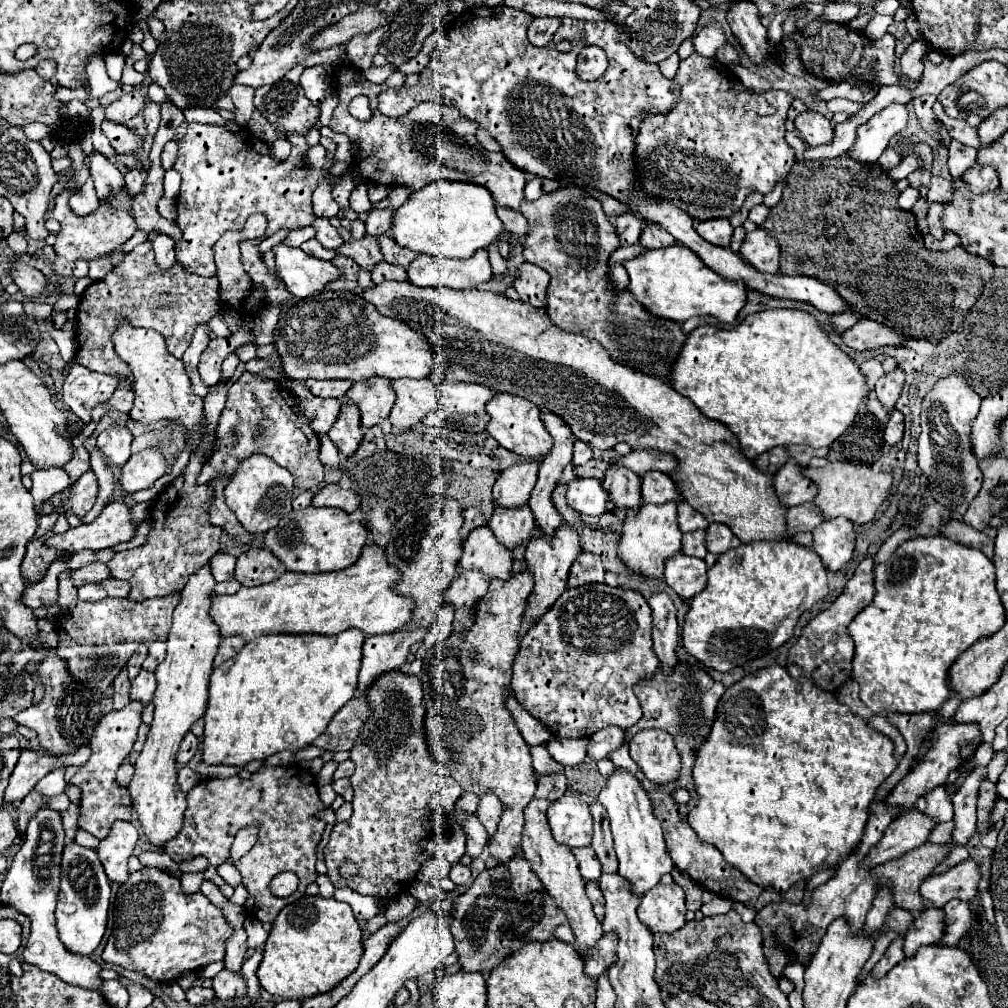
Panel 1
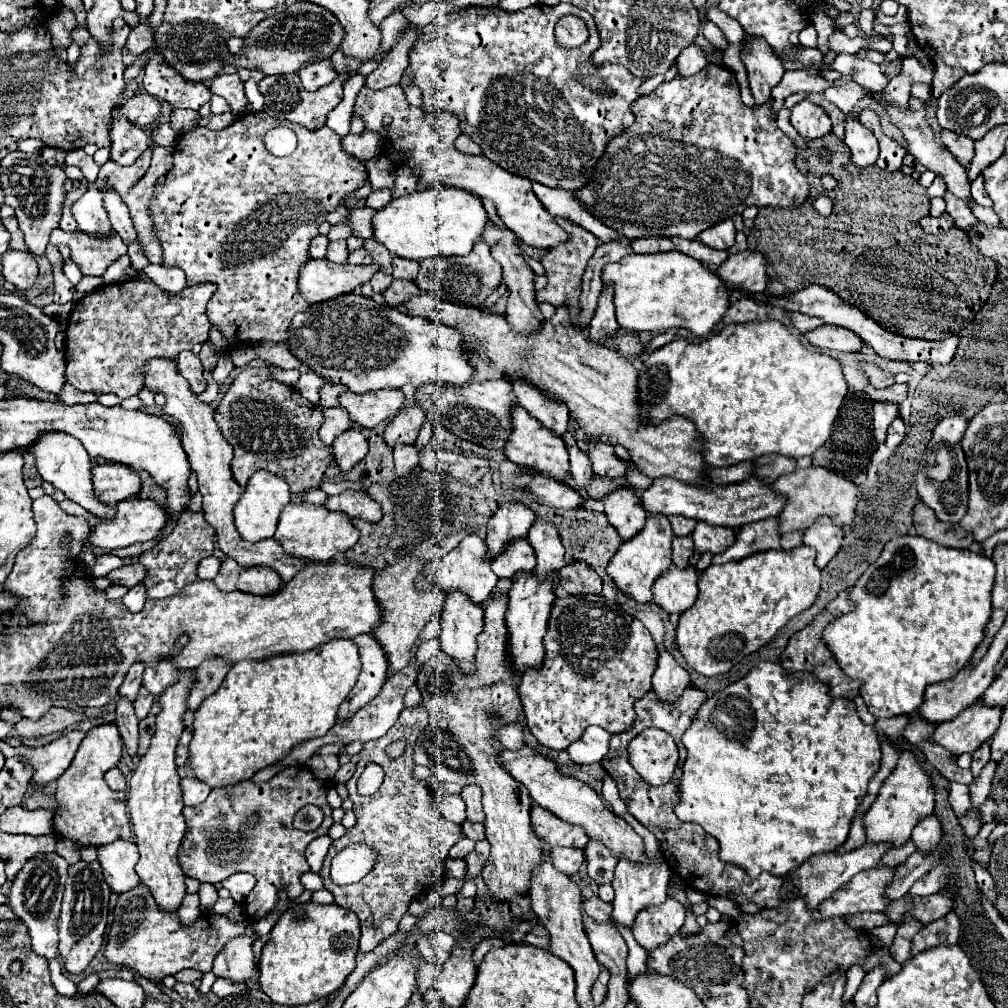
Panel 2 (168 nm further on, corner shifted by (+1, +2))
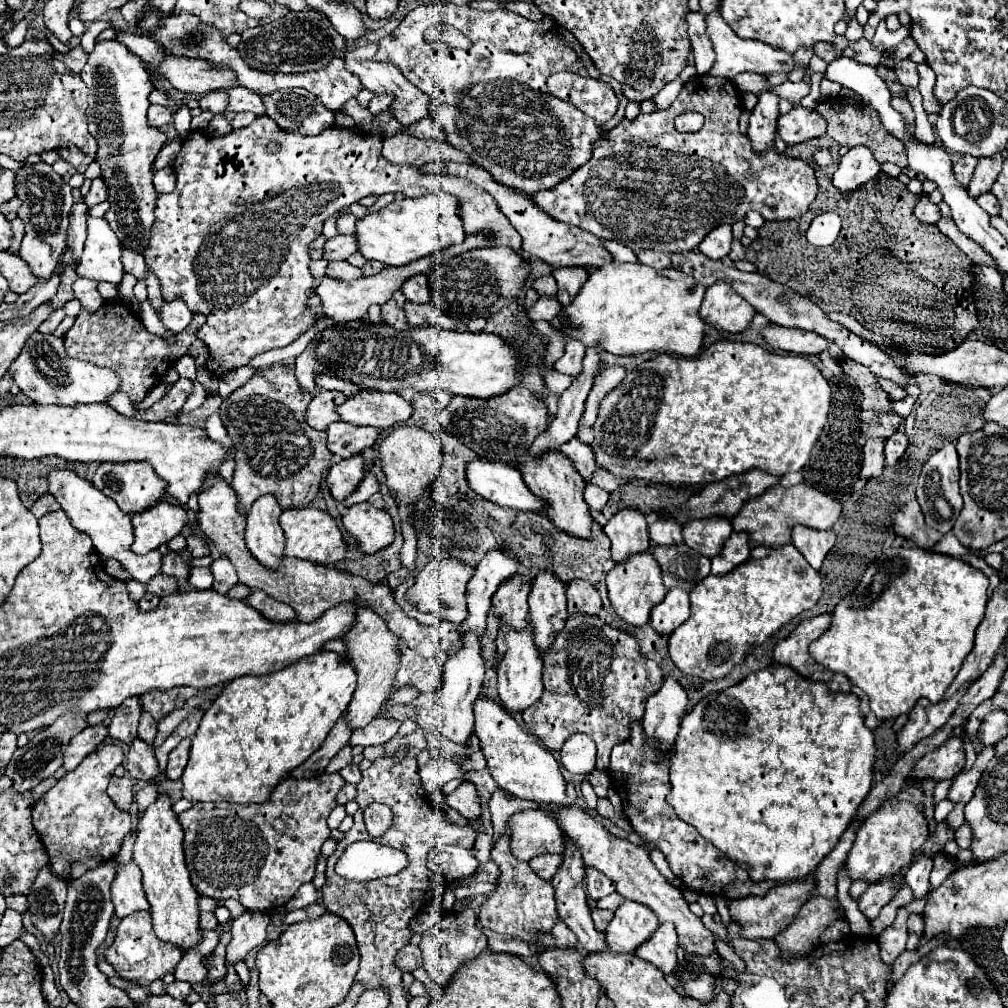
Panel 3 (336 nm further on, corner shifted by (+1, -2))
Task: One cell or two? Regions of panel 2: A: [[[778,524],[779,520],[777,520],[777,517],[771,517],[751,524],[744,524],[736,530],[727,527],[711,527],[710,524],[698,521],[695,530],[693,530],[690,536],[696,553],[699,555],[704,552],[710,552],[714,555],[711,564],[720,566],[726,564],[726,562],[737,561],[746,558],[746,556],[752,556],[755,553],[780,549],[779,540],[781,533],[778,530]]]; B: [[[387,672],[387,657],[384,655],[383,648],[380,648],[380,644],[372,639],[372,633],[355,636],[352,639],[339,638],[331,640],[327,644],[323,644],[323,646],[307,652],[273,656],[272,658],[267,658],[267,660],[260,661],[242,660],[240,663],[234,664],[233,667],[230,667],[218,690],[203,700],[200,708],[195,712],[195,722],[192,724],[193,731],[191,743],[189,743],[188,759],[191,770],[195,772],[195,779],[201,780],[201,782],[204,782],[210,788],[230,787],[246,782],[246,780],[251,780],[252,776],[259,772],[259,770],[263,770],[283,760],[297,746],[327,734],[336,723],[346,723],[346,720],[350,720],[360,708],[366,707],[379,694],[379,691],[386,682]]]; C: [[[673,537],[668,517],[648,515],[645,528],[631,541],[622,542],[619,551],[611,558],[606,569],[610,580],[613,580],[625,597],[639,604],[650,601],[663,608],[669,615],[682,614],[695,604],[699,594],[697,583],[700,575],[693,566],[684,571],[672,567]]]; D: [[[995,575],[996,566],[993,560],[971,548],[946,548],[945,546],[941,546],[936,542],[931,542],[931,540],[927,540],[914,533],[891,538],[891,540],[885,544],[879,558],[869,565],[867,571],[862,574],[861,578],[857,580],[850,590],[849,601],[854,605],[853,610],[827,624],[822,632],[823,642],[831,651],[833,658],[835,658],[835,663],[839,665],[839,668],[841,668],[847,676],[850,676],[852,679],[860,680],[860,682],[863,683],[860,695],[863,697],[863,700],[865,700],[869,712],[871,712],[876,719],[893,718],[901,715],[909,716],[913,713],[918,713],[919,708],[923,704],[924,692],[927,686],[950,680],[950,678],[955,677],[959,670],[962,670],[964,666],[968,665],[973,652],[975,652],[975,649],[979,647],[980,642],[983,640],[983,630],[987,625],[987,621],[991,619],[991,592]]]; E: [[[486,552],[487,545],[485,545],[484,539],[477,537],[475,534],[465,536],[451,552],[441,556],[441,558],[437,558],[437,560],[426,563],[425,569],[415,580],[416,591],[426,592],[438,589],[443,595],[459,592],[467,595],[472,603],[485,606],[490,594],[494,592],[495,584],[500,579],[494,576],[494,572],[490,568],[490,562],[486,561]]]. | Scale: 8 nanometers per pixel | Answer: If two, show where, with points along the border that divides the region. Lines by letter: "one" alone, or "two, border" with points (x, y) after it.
A: two, border (737, 530), (734, 535), (734, 542), (724, 551), (713, 554)
B: two, border (352, 639), (351, 641), (358, 651), (361, 667), (356, 682), (336, 711), (336, 722)
C: two, border (671, 566), (652, 584), (650, 600)
D: one
E: one

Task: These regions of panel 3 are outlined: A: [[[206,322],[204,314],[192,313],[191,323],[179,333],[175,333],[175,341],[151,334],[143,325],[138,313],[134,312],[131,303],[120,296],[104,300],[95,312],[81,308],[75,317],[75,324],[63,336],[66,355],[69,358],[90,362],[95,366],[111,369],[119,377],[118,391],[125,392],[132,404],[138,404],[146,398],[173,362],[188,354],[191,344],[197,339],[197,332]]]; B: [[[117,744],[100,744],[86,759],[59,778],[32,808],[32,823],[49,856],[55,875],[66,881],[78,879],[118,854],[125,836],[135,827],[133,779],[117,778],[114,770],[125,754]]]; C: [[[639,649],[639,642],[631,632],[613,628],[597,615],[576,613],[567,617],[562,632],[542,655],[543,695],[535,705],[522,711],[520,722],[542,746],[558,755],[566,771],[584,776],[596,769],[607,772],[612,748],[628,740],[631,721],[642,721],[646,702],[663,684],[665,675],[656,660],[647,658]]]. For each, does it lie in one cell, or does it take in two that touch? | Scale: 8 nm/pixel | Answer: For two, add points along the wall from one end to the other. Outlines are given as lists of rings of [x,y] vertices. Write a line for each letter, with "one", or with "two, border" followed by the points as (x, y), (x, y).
A: one
B: two, border (112, 775), (107, 787), (107, 795), (119, 807), (132, 812)
C: two, border (558, 755), (561, 745), (573, 733), (585, 733), (594, 741), (596, 747), (596, 768)

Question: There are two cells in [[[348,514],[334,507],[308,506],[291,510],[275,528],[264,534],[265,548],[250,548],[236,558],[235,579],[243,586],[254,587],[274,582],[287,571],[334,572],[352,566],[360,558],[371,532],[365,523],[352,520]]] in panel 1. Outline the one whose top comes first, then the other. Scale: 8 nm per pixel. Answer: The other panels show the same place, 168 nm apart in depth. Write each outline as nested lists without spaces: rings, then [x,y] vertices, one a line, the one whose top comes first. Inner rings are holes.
[[[308,506],[301,510],[293,509],[280,519],[280,523],[275,528],[267,530],[263,537],[264,546],[284,564],[286,571],[320,573],[344,570],[344,568],[355,564],[356,560],[360,558],[360,553],[366,545],[366,540],[368,540],[368,534],[371,533],[365,523],[352,520],[348,514],[344,510],[334,507]]]
[[[250,548],[235,561],[235,579],[246,587],[274,582],[286,572],[284,564],[266,548]]]

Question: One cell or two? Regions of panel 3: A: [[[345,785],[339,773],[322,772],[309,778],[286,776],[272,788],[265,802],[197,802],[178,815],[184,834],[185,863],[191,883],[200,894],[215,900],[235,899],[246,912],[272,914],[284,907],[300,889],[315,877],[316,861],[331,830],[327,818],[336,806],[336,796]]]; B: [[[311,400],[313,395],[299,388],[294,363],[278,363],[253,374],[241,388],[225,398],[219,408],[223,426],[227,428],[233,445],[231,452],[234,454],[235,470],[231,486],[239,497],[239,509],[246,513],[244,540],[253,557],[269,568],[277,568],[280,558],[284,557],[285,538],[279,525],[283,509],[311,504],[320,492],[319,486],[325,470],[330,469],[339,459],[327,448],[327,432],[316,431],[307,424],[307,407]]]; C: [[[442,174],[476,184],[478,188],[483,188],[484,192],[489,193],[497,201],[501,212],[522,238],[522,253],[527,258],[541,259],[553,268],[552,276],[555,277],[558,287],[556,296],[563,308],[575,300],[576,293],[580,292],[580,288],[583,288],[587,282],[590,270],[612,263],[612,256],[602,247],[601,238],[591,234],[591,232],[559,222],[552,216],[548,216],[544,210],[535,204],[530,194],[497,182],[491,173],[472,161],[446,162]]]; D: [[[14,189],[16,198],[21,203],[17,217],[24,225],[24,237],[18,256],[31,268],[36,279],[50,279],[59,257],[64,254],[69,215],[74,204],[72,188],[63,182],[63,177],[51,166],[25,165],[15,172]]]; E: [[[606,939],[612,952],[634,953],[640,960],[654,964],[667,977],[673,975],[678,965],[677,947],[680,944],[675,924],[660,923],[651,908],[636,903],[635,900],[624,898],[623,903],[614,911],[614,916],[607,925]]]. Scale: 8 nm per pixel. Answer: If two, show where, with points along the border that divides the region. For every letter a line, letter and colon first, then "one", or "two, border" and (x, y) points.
A: one
B: two, border (282, 509), (275, 496), (267, 492), (250, 506), (247, 513)
C: two, border (553, 269), (561, 266), (585, 266), (589, 270)
D: one
E: two, border (659, 922), (650, 937), (643, 941), (634, 952)

